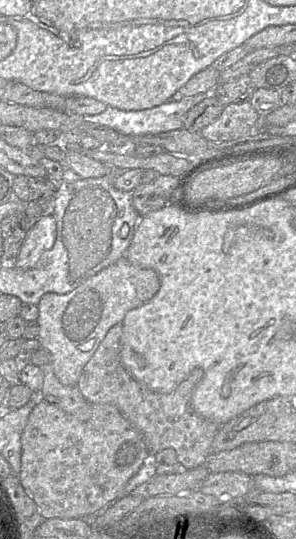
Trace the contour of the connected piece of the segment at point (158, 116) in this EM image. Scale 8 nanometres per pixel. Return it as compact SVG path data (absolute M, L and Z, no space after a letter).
M206 95L167 100L145 109L122 109L115 106L95 115L83 116L84 121L107 126L123 135L157 134L183 128L187 112Z

